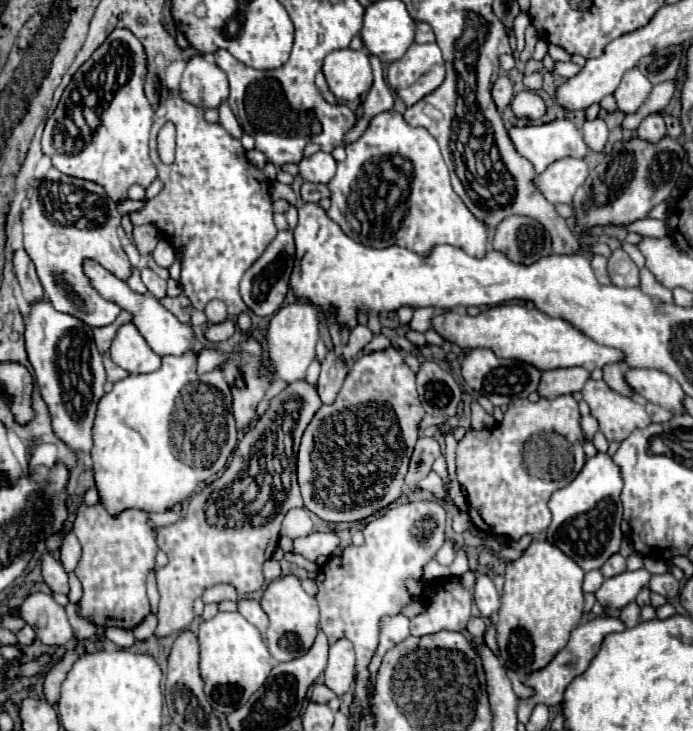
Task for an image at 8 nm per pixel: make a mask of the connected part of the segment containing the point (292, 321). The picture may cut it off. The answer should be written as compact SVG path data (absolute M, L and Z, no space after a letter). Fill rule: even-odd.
M307 300L285 304L271 318L267 330L267 354L269 354L269 362L273 364L273 370L281 380L295 382L305 378L307 366L315 358L315 346L319 342L319 322L321 322L319 308Z

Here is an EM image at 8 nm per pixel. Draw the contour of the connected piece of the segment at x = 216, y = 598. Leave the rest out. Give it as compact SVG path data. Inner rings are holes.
M215 584L215 586L209 586L205 592L203 592L203 602L223 602L223 600L233 600L237 602L237 590L231 586L231 584Z

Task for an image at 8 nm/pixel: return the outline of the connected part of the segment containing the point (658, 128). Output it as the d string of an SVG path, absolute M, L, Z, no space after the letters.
M653 112L647 118L643 118L643 122L637 128L637 134L639 134L639 138L647 138L649 142L655 142L655 138L663 138L663 134L665 134L663 116L659 112Z

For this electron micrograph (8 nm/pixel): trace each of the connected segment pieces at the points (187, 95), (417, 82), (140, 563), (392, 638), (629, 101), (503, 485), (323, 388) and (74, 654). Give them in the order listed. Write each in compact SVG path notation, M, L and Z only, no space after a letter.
M203 54L189 58L183 80L181 80L183 98L201 108L219 108L219 104L229 94L227 74Z
M435 42L413 44L401 60L395 60L389 66L389 86L407 108L437 90L443 80L445 64Z
M85 502L77 510L73 522L73 532L81 542L83 556L75 570L83 586L83 596L77 602L79 616L87 618L95 626L119 626L133 630L141 620L145 610L149 610L149 598L145 592L147 570L155 566L157 542L155 534L147 526L147 512L143 510L123 510L111 516L99 502L87 506Z
M403 614L397 616L383 616L381 618L381 632L379 632L379 646L373 654L373 660L369 664L369 682L375 678L381 660L385 656L385 652L393 646L397 646L399 642L403 642L409 636L409 620Z
M639 68L629 70L627 74L623 74L623 80L619 84L619 88L615 90L615 100L617 100L617 108L625 114L635 112L641 102L649 96L651 92L651 82L641 74Z
M559 396L553 400L539 398L539 402L515 400L509 404L501 424L489 430L469 428L457 446L457 478L467 490L469 516L479 532L519 540L525 534L539 536L551 524L549 498L555 490L565 488L583 468L587 456L583 452L583 430L579 424L579 408L573 396Z
M331 348L323 360L321 376L317 380L319 396L321 396L323 404L331 404L337 398L337 392L341 390L341 386L347 378L347 372L349 372L347 362L335 352L335 348Z
M77 644L75 648L71 648L71 650L67 650L65 654L63 654L63 658L59 658L53 666L51 666L51 670L47 672L47 678L45 678L45 698L51 702L51 704L55 704L57 700L59 700L59 686L61 686L61 682L65 680L65 674L69 672L69 668L71 668L71 664L81 656L85 652L85 646L81 646L81 644Z

